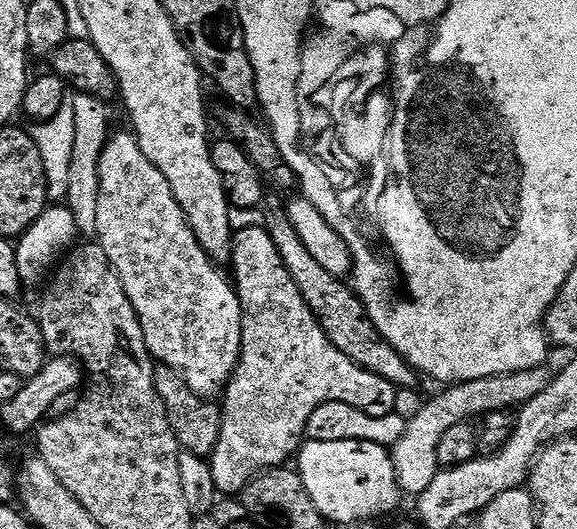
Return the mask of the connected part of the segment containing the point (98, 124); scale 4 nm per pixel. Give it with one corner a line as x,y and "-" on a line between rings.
76,93
71,100
74,103
74,144
65,200
67,208
74,215
77,234
83,242
92,243
96,241
97,235
101,153
110,136
110,128
108,129
110,107
107,102
96,96
90,96
89,93

